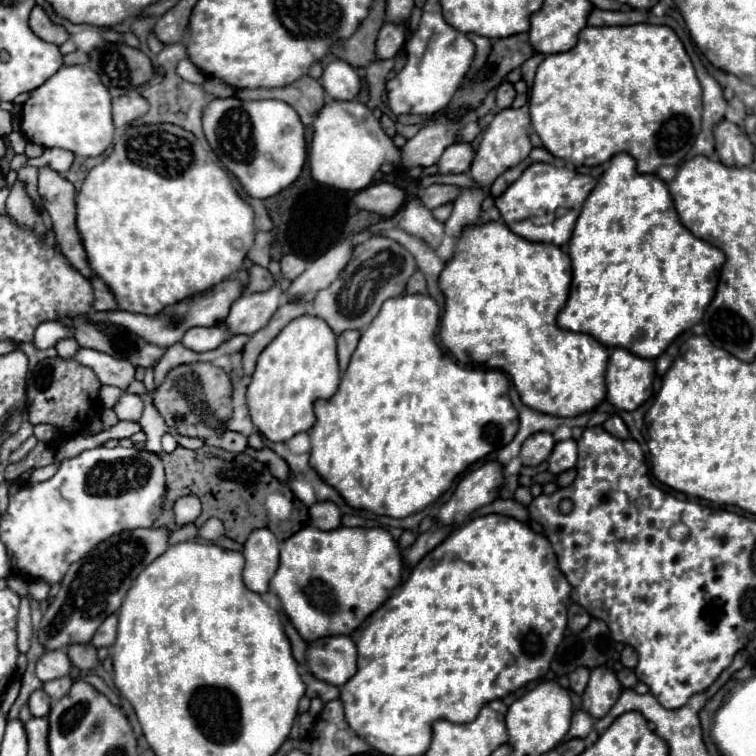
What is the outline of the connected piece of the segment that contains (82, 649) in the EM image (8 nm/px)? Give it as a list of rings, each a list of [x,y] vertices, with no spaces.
[[[70,645],[68,657],[84,673],[98,665],[98,655],[96,655],[96,649],[92,645]]]

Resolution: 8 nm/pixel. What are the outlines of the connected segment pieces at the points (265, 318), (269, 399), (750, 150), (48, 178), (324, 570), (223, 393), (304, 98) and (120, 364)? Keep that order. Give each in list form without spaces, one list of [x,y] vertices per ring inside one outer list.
[[[274,285],[264,293],[242,295],[238,301],[234,301],[230,315],[226,317],[224,323],[232,335],[254,335],[270,321],[280,303],[282,303],[280,285]]]
[[[314,315],[292,319],[272,343],[260,353],[256,371],[248,385],[248,409],[252,423],[270,441],[288,441],[296,433],[308,431],[314,421],[314,401],[330,399],[340,383],[340,369],[336,359],[336,335]]]
[[[722,119],[714,131],[718,159],[730,167],[746,167],[754,159],[754,145],[748,135],[734,123]]]
[[[40,167],[38,169],[38,193],[42,195],[44,199],[44,209],[48,211],[50,219],[52,219],[52,225],[54,225],[54,235],[56,235],[56,241],[62,249],[62,255],[68,259],[68,263],[78,269],[84,277],[90,277],[92,271],[90,271],[90,265],[86,261],[86,253],[84,253],[84,247],[82,247],[82,241],[80,241],[80,235],[76,231],[76,203],[74,203],[74,185],[64,179],[58,171],[52,171],[50,167]]]
[[[304,527],[282,543],[280,567],[270,579],[270,591],[278,595],[286,615],[298,629],[304,641],[314,641],[324,635],[352,635],[370,613],[374,613],[400,585],[402,553],[392,535],[382,527],[338,527],[320,531]]]
[[[198,361],[178,365],[166,373],[166,379],[154,391],[154,407],[164,417],[168,433],[210,439],[224,431],[224,423],[232,413],[230,395],[232,385],[228,373],[222,367]]]
[[[300,77],[296,83],[286,85],[286,87],[278,87],[278,89],[238,89],[236,95],[240,99],[248,99],[248,101],[256,101],[256,99],[278,99],[284,101],[288,105],[294,107],[294,111],[300,115],[300,121],[304,125],[310,125],[316,117],[316,113],[320,111],[320,107],[324,105],[324,89],[322,85],[312,79],[312,77]]]
[[[80,347],[74,353],[72,359],[78,361],[80,365],[90,367],[104,385],[114,385],[114,387],[120,387],[122,391],[134,379],[134,367],[128,361],[112,359],[110,355],[104,355],[100,351],[92,351],[92,349]]]

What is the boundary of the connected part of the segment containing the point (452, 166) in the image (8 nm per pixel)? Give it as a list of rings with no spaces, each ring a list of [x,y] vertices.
[[[454,143],[446,147],[438,161],[438,173],[448,175],[448,173],[464,173],[470,169],[474,159],[474,149],[470,143]]]

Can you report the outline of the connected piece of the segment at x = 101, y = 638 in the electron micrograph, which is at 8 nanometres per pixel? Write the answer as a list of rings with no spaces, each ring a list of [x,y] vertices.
[[[110,615],[110,617],[98,627],[98,631],[94,633],[92,645],[94,645],[96,649],[98,649],[98,647],[112,647],[114,641],[116,641],[116,625],[118,625],[116,615]]]

